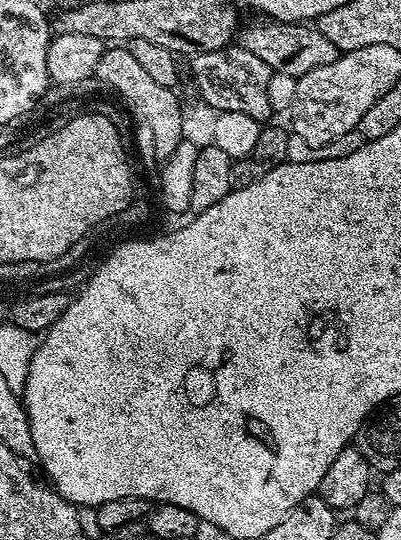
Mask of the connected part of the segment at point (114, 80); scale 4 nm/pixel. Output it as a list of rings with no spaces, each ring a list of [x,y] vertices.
[[[126,47],[104,48],[101,63],[97,63],[95,77],[101,84],[108,85],[112,89],[110,92],[124,106],[135,108],[140,117],[140,126],[146,129],[146,136],[155,144],[155,153],[159,156],[158,160],[160,162],[167,161],[169,155],[173,155],[173,151],[177,151],[179,144],[185,140],[183,105],[179,102],[178,92],[169,87],[161,87],[161,83],[157,83],[137,63],[137,59],[133,59],[133,55],[129,55]]]

